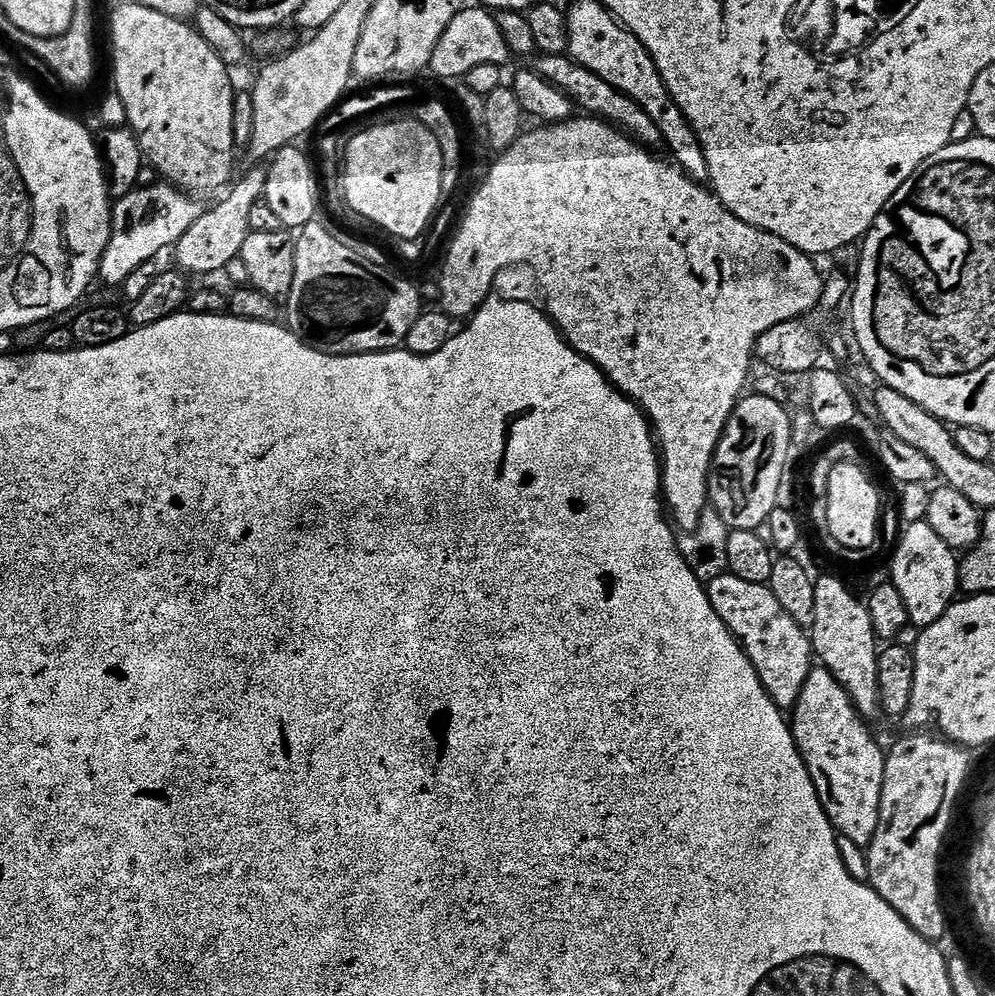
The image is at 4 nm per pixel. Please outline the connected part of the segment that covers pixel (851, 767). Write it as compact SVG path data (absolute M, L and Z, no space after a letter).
M813 667L795 708L791 709L790 727L828 821L854 847L867 849L880 821L886 752L883 747L880 749L868 729L871 727L852 705L850 694L828 668Z

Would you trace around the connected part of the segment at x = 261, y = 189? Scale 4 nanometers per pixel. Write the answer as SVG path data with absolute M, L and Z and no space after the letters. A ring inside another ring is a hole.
M253 165L239 182L227 191L228 195L210 210L205 209L195 220L193 226L179 239L174 249L177 267L194 276L194 274L212 274L226 267L239 257L242 245L251 232L250 213L254 203L263 199L268 181L268 170L263 165Z

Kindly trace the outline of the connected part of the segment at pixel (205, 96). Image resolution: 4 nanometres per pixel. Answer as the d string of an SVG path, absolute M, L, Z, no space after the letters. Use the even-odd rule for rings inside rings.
M134 2L120 4L112 12L112 76L116 79L115 95L122 98L128 115L127 127L132 129L138 138L140 150L144 153L147 163L155 168L167 183L175 184L177 188L189 194L200 192L216 192L219 188L227 189L233 183L232 167L236 164L238 146L234 142L234 102L237 89L232 88L232 76L229 66L224 64L222 58L199 35L191 23L183 19L167 16L158 10L150 10L146 6L138 6Z

